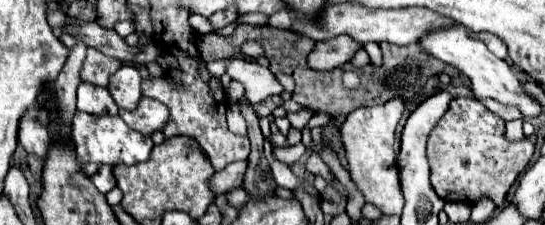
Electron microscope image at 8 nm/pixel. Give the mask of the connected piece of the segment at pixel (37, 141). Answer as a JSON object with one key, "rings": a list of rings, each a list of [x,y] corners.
{"rings":[[[35,108],[29,112],[29,116],[25,116],[25,120],[21,120],[19,144],[25,148],[27,154],[33,154],[39,160],[45,160],[51,150],[51,138],[47,128],[41,128],[41,124],[33,120],[33,116],[35,116]]]}

